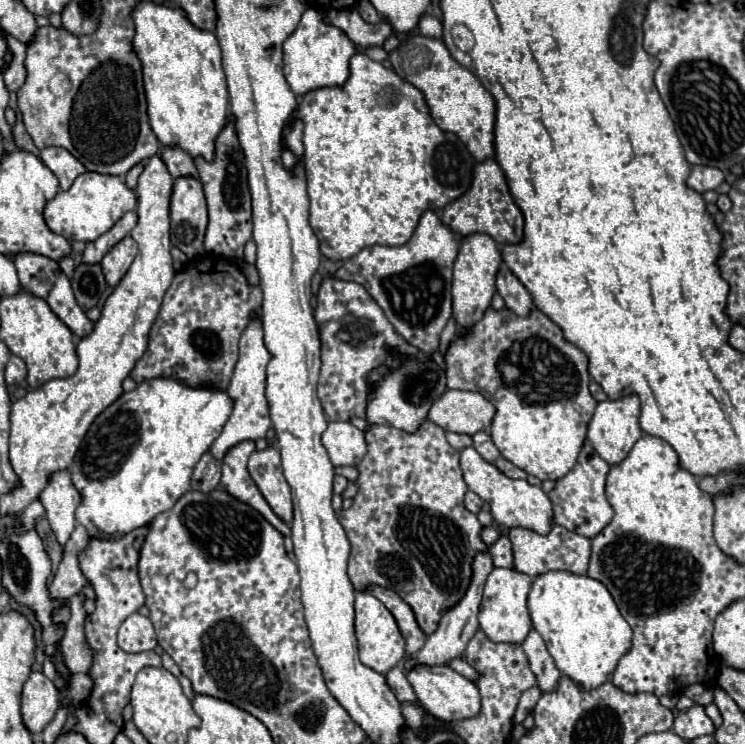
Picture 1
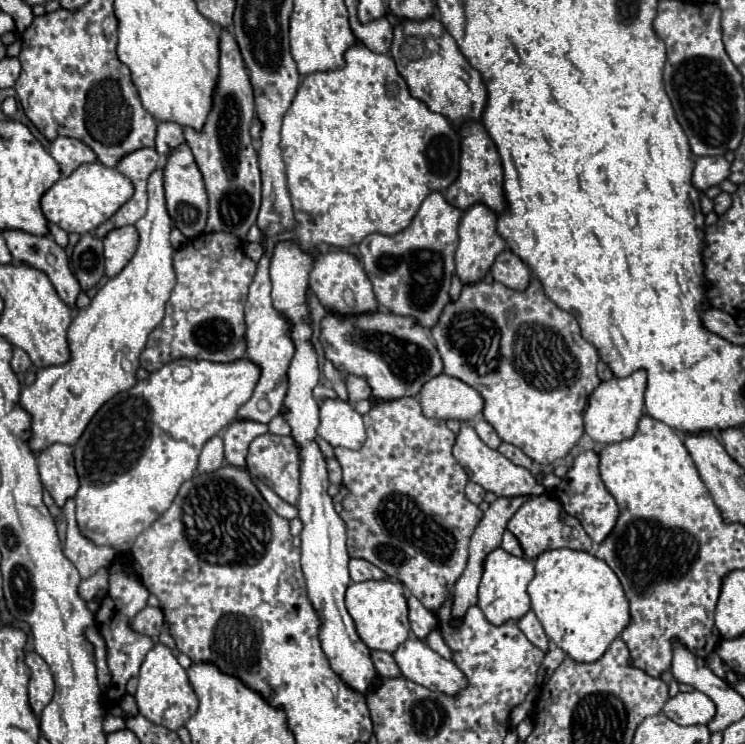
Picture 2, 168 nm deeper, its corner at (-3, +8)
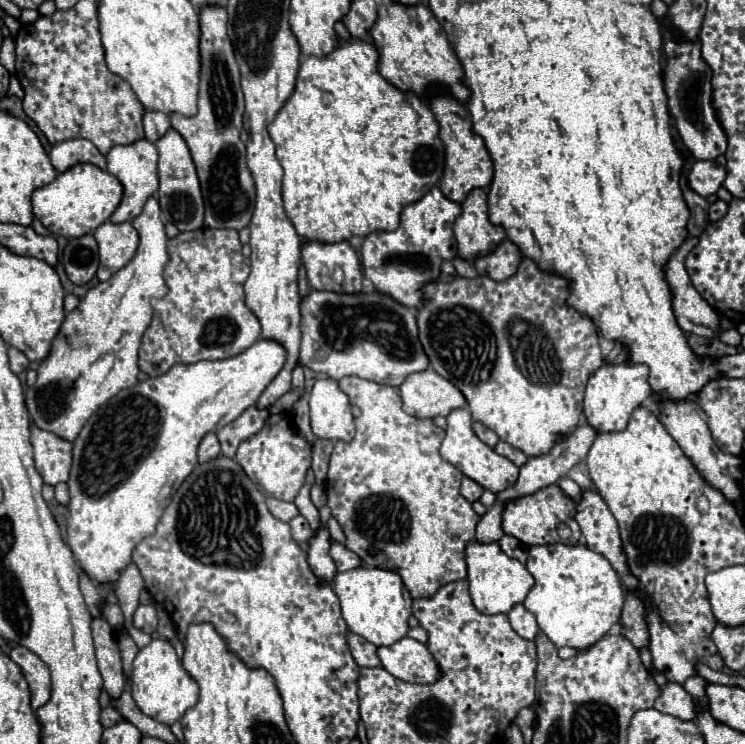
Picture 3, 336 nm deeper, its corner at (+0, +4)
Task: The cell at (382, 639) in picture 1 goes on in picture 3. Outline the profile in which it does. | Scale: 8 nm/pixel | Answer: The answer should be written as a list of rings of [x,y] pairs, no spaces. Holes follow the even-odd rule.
[[[355,567],[351,571],[343,571],[337,573],[333,579],[333,589],[341,601],[341,611],[343,611],[343,619],[347,621],[347,627],[351,633],[357,633],[361,637],[365,637],[367,641],[371,641],[373,645],[381,647],[381,645],[393,645],[395,641],[399,641],[401,637],[407,635],[409,631],[409,617],[411,617],[411,595],[403,585],[403,579],[399,573],[389,571],[389,569],[381,569],[381,567]]]

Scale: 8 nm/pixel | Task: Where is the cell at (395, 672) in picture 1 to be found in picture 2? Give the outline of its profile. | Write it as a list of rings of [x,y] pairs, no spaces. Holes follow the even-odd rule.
[[[372,651],[372,661],[374,661],[376,671],[382,677],[392,677],[392,679],[402,677],[400,667],[398,667],[398,663],[394,661],[394,657],[390,653],[386,653],[386,651]]]

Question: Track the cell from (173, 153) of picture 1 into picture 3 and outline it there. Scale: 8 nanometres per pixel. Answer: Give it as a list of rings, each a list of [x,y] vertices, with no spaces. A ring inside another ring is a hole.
[[[147,111],[143,113],[143,127],[145,127],[145,137],[149,141],[157,141],[169,127],[171,127],[171,121],[165,113],[159,113],[159,111]]]

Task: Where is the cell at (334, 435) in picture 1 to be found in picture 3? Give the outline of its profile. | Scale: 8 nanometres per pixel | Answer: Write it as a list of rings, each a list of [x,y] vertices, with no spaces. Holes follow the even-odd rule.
[[[337,379],[315,381],[309,393],[311,429],[321,439],[349,441],[355,433],[349,397],[341,391]]]

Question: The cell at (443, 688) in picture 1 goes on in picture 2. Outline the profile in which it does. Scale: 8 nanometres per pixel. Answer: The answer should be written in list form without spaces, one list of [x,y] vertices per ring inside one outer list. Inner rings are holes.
[[[408,639],[394,651],[394,659],[402,675],[430,691],[458,695],[466,687],[466,675],[448,659],[440,657],[420,639]]]

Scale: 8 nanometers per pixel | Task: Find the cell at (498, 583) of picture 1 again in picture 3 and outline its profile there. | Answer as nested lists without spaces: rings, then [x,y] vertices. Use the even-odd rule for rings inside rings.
[[[479,541],[467,543],[465,561],[467,561],[467,579],[473,605],[485,615],[509,613],[513,605],[525,601],[527,593],[535,583],[525,565],[521,565],[517,559],[507,557],[501,551],[499,543],[479,543]]]

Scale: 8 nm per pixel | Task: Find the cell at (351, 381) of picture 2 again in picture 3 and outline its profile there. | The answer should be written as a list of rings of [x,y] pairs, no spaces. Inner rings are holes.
[[[343,377],[339,385],[349,395],[351,403],[361,409],[361,415],[355,419],[355,437],[347,443],[335,443],[325,483],[331,515],[337,519],[347,537],[345,547],[357,553],[367,567],[399,571],[411,597],[431,597],[439,587],[465,579],[467,565],[463,551],[465,545],[475,537],[479,515],[459,493],[463,473],[439,455],[445,431],[435,427],[431,419],[407,415],[401,409],[397,389],[391,385],[381,385],[359,377]]]

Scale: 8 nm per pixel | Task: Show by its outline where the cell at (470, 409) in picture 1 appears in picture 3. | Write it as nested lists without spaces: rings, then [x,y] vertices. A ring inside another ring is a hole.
[[[433,369],[407,375],[397,391],[403,401],[403,411],[415,417],[433,419],[435,415],[447,415],[467,405],[463,393]]]

